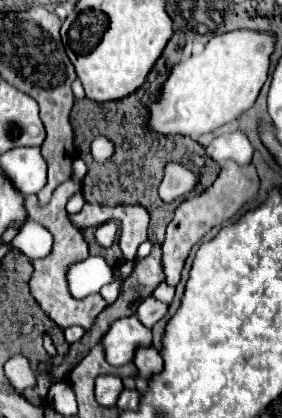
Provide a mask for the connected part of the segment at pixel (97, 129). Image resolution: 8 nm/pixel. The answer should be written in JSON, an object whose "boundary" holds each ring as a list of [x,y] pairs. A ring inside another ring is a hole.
{"boundary":[[[171,40],[167,44],[167,48],[163,50],[163,54],[159,56],[159,60],[155,62],[153,70],[149,72],[145,84],[133,96],[129,96],[117,104],[119,114],[123,114],[125,118],[111,118],[115,114],[115,102],[113,104],[111,102],[103,102],[103,104],[93,102],[93,106],[91,106],[91,100],[87,100],[87,98],[77,100],[73,106],[73,112],[71,112],[71,126],[75,132],[73,142],[75,142],[79,156],[85,160],[87,168],[89,168],[89,172],[83,180],[85,200],[91,204],[141,204],[141,206],[149,206],[149,214],[159,214],[159,244],[163,242],[163,236],[165,236],[165,224],[171,222],[175,208],[181,204],[181,198],[171,202],[171,204],[165,204],[159,198],[157,188],[159,188],[161,178],[163,178],[163,168],[169,160],[179,160],[179,162],[187,164],[191,154],[197,154],[197,150],[203,150],[191,138],[181,138],[181,136],[175,136],[175,138],[157,136],[155,138],[155,136],[147,134],[145,124],[143,124],[147,120],[147,108],[145,108],[143,100],[147,100],[147,104],[151,102],[151,96],[155,100],[155,96],[161,90],[163,80],[169,76],[171,66],[175,62],[179,62],[181,48],[183,48],[181,40]],[[97,136],[105,136],[115,144],[113,156],[103,164],[97,164],[91,156],[91,142]]]}

